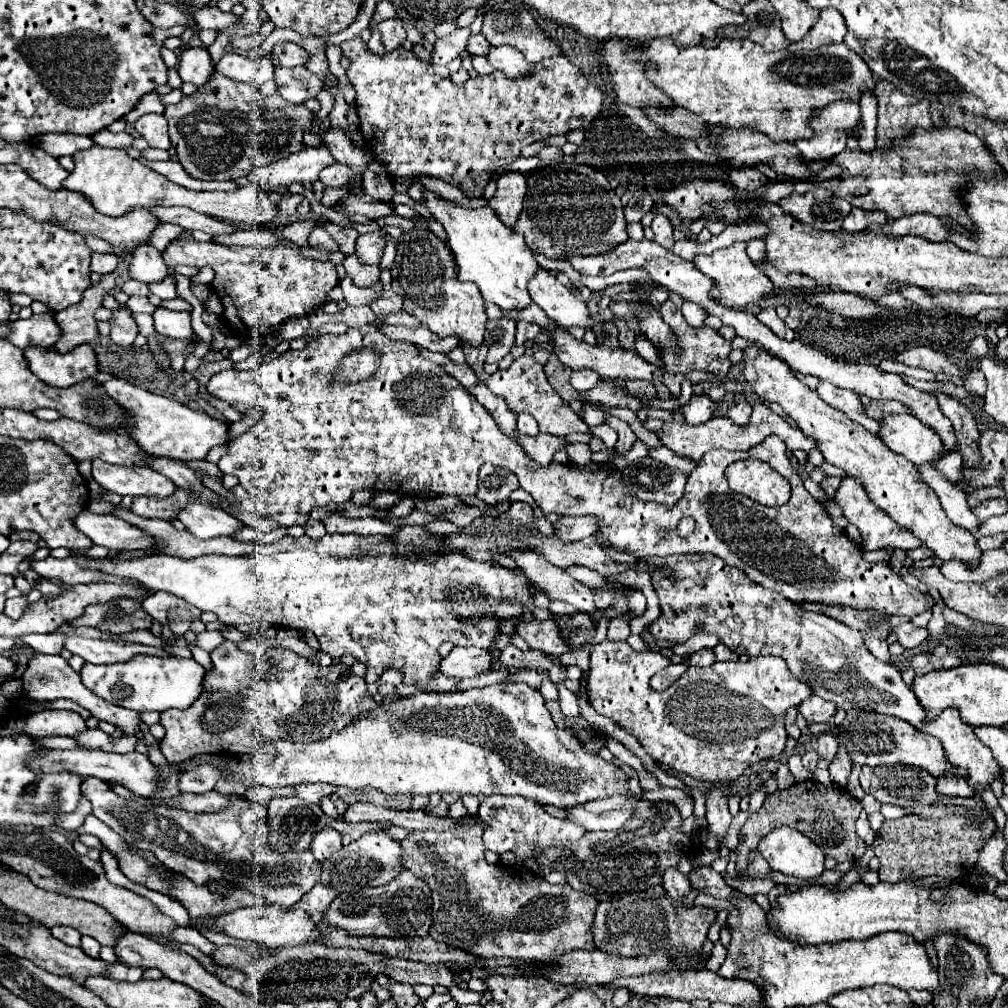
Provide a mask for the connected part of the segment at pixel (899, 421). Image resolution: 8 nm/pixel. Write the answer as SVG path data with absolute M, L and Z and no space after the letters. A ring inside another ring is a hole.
M890 413L878 423L880 423L878 437L882 439L882 443L890 451L904 455L914 465L934 463L938 457L944 455L938 435L934 435L934 431L922 425L914 415Z

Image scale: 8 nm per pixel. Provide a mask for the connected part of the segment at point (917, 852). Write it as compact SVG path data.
M906 815L902 819L884 821L874 839L874 853L880 859L882 881L902 881L908 875L938 875L946 879L960 879L968 875L976 865L978 853L984 843L996 831L994 819L984 819L980 825L972 825L966 817L940 817L924 819L918 815Z

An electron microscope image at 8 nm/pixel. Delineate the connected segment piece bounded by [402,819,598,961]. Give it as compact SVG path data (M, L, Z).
M470 819L460 821L450 831L410 833L402 841L404 867L424 877L432 889L432 927L428 935L434 941L478 957L510 957L514 961L548 961L574 949L592 951L590 923L594 921L598 901L582 891L574 891L570 885L552 885L524 865L490 865L484 859L482 833L480 823Z

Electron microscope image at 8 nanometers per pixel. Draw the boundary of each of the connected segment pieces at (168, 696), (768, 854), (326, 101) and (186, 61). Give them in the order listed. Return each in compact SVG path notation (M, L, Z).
M136 655L134 659L130 659L130 663L120 665L86 663L80 677L82 683L102 699L126 709L134 709L138 713L166 711L170 707L186 709L200 697L204 687L204 667L200 667L194 659L180 659L180 657L162 659L162 657Z
M778 827L764 835L758 845L770 869L790 877L814 879L824 871L824 853L806 835L790 827Z
M323 88L320 93L318 93L316 99L321 105L321 109L316 115L317 126L320 126L325 118L329 115L334 105L334 98L328 89Z
M192 47L182 51L178 75L182 77L184 83L194 83L200 87L212 79L214 71L216 69L206 47Z

